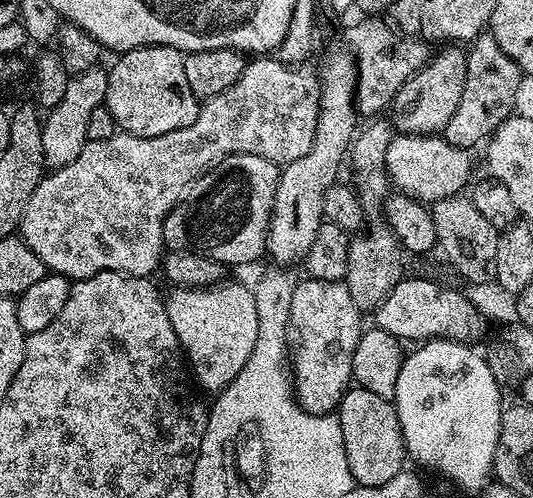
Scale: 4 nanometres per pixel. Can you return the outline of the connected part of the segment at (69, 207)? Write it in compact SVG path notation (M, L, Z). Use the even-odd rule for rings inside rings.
M275 57L253 58L251 61L245 62L242 77L238 77L238 81L234 81L234 85L230 85L230 89L226 89L226 93L218 93L218 97L203 100L200 116L190 125L186 125L182 129L174 129L170 133L158 137L138 137L127 133L117 133L106 141L89 141L85 143L82 153L78 153L78 157L74 157L74 161L70 161L70 165L49 170L34 189L34 193L30 193L30 201L26 204L18 228L19 238L23 239L26 245L30 245L30 249L34 249L34 253L38 253L38 257L44 262L45 268L49 272L67 275L72 281L94 277L103 271L120 271L124 275L151 276L153 274L151 271L155 267L157 270L161 266L162 256L166 251L164 246L164 218L176 208L181 199L185 198L186 192L203 176L204 172L228 155L257 155L258 157L266 157L266 161L277 165L298 161L298 157L310 153L310 145L314 141L314 133L318 125L319 108L320 81L313 68L311 71L308 65L282 63Z

